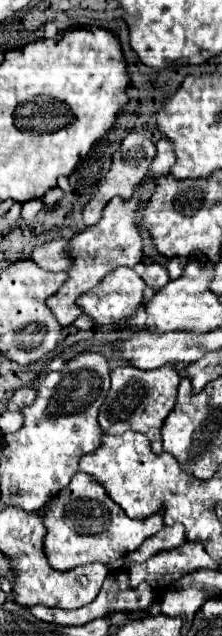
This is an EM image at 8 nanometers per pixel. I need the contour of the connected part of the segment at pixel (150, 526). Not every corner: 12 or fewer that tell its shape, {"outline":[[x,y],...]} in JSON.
{"outline":[[82,472],[48,504],[58,572],[108,564],[164,526],[128,518]]}

